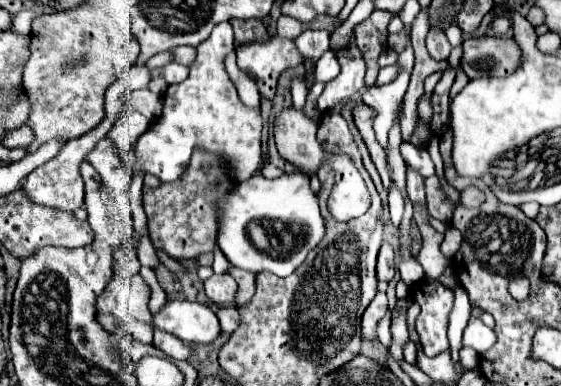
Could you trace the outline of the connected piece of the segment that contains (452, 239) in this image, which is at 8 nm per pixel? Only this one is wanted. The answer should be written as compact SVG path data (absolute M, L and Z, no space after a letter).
M447 224L447 232L445 232L445 240L441 242L441 252L447 260L451 260L455 256L455 252L461 246L461 232L457 232L457 228L453 228L451 224Z

